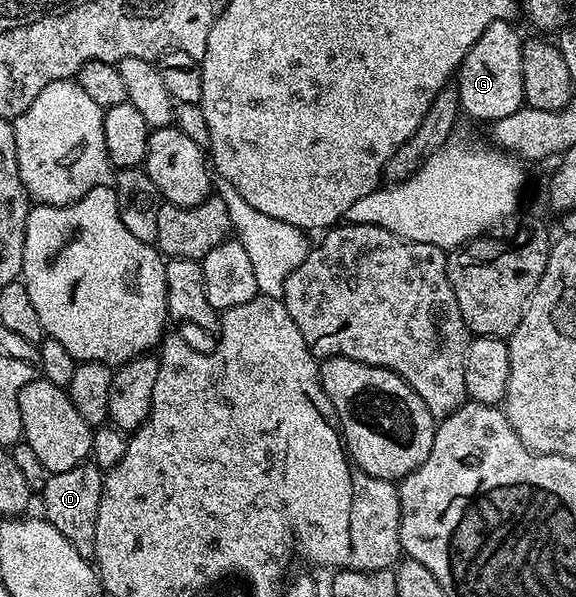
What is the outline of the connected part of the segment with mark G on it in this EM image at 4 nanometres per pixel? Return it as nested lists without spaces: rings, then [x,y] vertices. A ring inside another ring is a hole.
[[[499,19],[469,49],[463,58],[463,64],[457,72],[459,88],[459,105],[464,116],[472,115],[475,119],[494,121],[501,117],[509,117],[517,108],[524,106],[523,74],[521,73],[521,53],[523,43],[512,24],[505,19]]]

